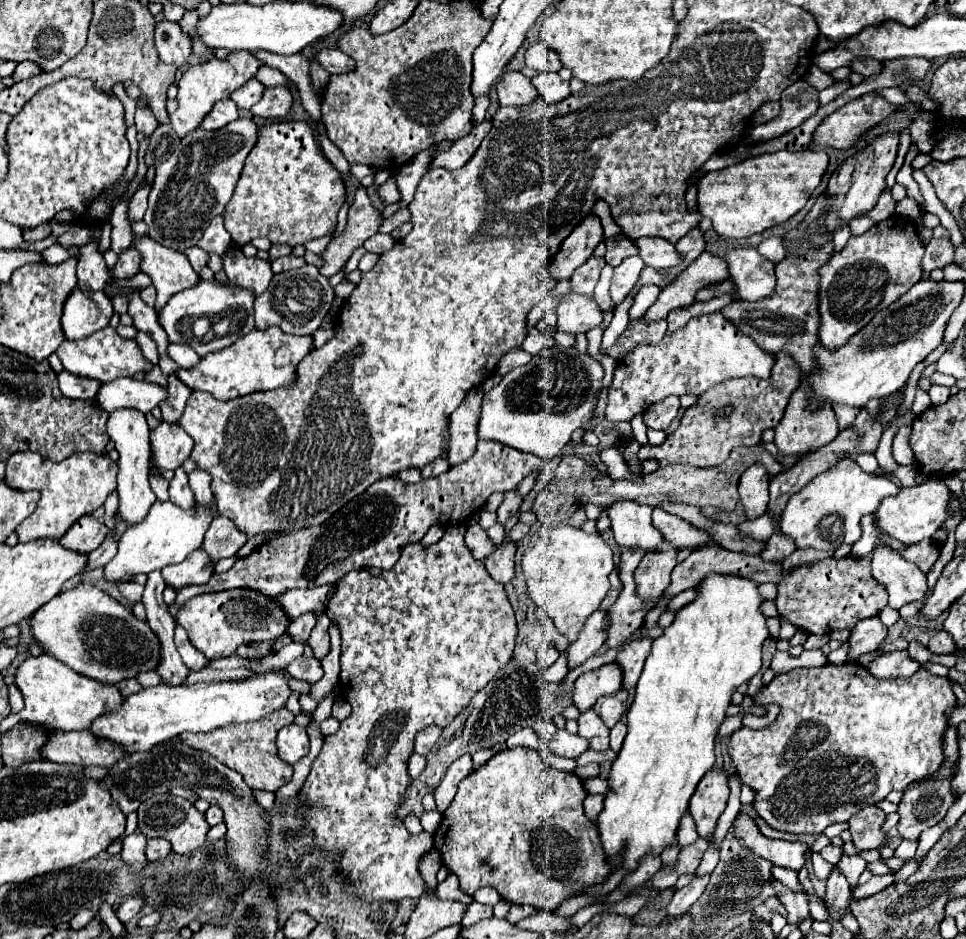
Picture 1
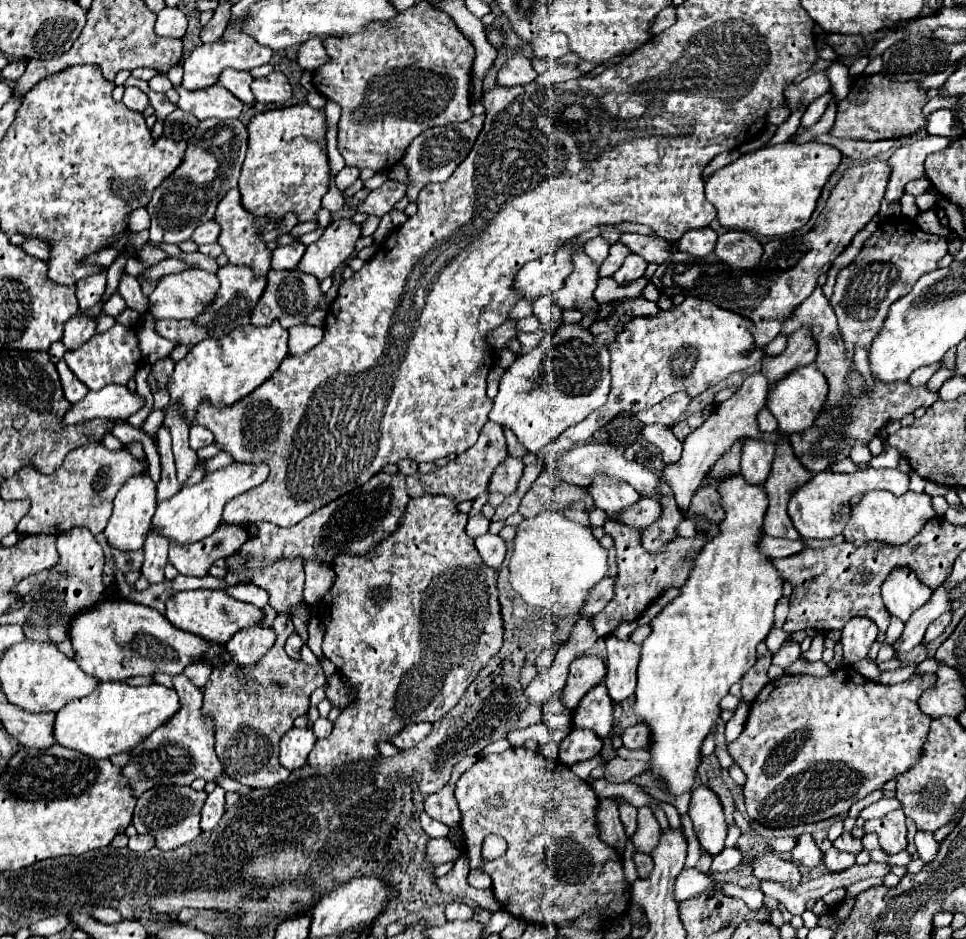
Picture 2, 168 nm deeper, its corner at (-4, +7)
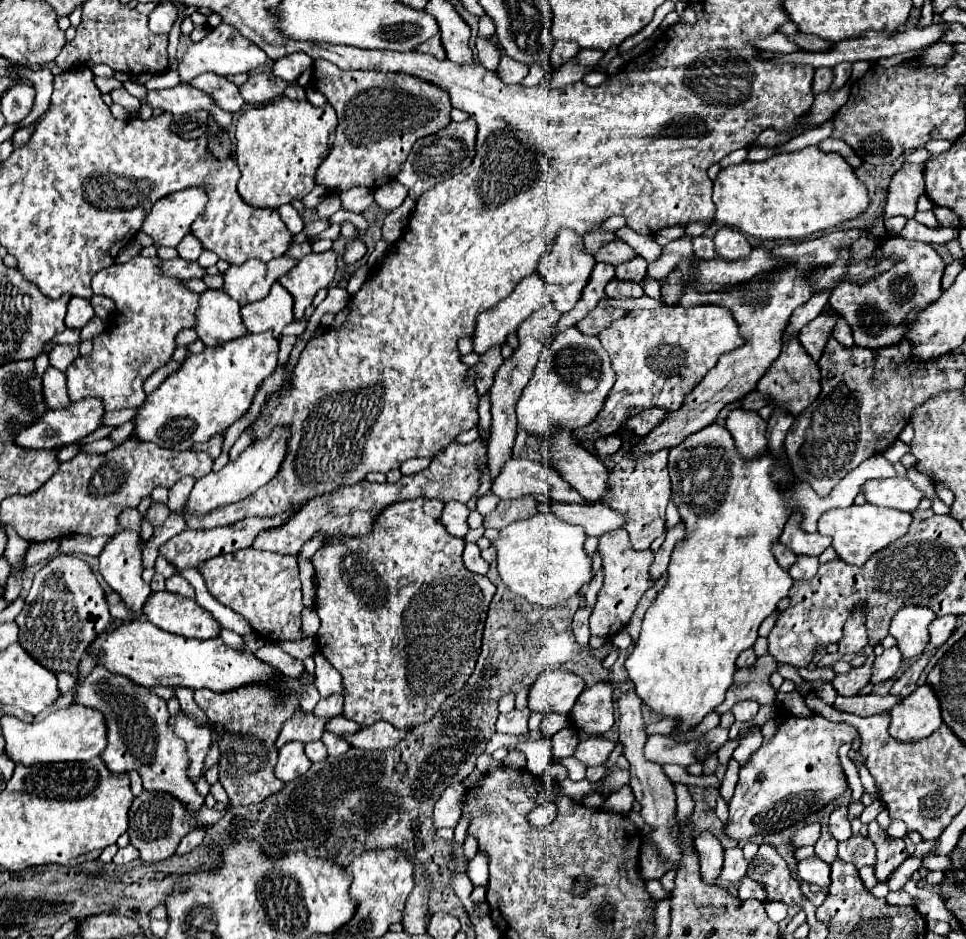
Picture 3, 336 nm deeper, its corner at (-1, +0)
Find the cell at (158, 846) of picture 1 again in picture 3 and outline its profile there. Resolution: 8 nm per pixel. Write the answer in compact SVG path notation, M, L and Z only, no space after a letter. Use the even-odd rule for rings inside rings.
M127 845L127 847L123 847L123 849L117 851L117 855L113 857L113 863L123 865L123 863L131 863L131 861L135 861L135 859L139 859L139 851L137 851L137 847Z

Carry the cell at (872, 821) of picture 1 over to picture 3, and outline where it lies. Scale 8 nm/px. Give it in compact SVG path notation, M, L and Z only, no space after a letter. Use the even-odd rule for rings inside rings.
M877 821L869 823L869 839L873 841L873 845L877 849L875 875L879 881L885 881L889 877L889 873L909 857L905 841L897 839L897 837L889 837L887 831L883 831L883 827Z

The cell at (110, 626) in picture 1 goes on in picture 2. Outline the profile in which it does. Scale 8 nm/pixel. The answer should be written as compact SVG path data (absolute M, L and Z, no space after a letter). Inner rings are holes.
M128 600L100 602L92 612L76 616L70 628L70 640L76 652L76 664L98 682L124 682L132 676L154 676L158 672L176 676L188 664L198 660L208 662L224 650L222 644L178 630L154 608Z

